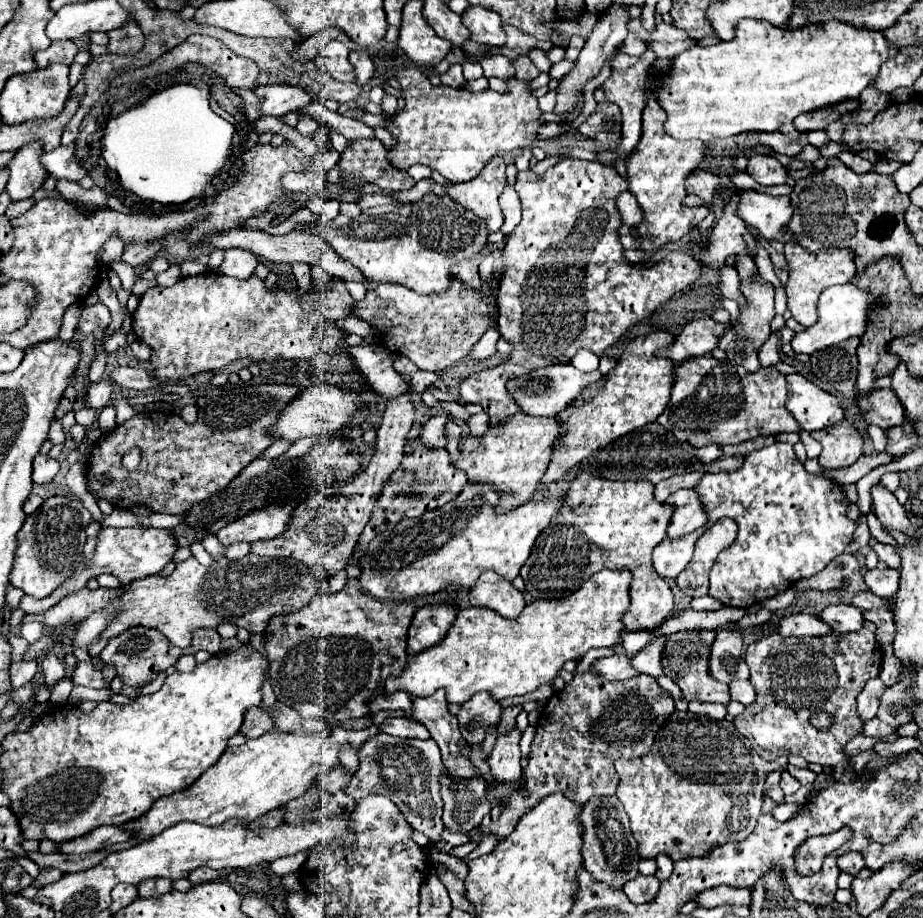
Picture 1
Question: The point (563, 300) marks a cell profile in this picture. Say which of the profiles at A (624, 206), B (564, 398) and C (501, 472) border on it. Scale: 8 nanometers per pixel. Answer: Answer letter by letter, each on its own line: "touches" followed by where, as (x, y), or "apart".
A: touches (615, 205)
B: touches (527, 373)
C: touches (503, 419)

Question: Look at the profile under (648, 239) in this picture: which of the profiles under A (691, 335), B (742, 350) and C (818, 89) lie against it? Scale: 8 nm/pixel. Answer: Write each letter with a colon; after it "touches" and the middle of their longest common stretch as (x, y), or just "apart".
A: apart
B: apart
C: touches (666, 119)

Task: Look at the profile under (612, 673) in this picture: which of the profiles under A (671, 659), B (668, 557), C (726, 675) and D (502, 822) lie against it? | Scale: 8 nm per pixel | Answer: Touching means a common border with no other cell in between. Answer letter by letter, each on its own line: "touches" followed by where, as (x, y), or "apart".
A: apart
B: apart
C: apart
D: touches (610, 680)

